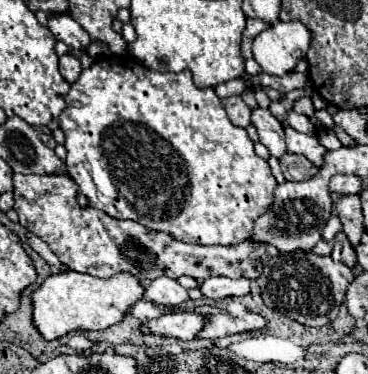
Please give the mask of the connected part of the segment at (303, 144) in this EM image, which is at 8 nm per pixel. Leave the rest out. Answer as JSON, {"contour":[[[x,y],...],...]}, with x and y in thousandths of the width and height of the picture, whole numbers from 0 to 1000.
{"contour":[[[783,337],[783,342],[772,348],[772,374],[777,374],[777,401],[783,401],[783,406],[826,412],[853,444],[870,444],[886,396],[864,380],[859,364],[821,358],[821,353],[810,353],[810,348],[799,348],[799,342]]]}

